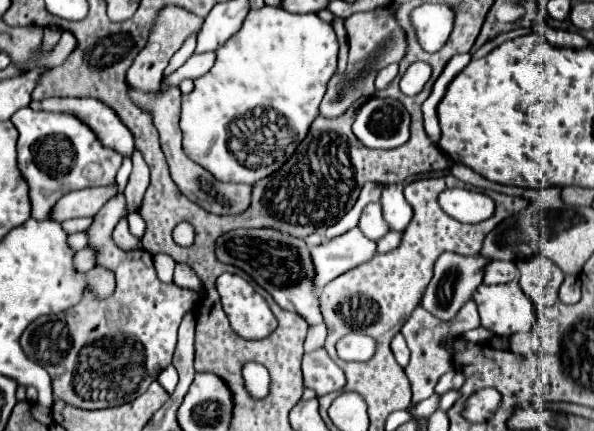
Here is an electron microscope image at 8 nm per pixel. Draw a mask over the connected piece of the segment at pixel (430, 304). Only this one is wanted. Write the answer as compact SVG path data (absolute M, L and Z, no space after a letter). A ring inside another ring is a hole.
M444 252L434 264L434 276L424 292L422 306L434 316L438 316L440 320L452 320L456 312L462 308L462 304L468 302L472 298L472 292L482 284L484 266L488 262L490 260L486 260L480 254L478 256L458 256L456 252Z

